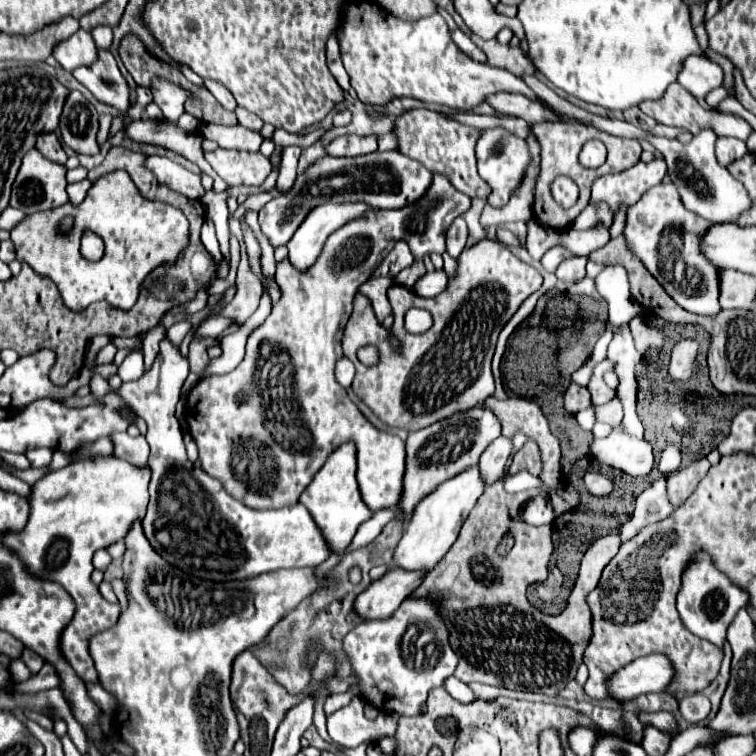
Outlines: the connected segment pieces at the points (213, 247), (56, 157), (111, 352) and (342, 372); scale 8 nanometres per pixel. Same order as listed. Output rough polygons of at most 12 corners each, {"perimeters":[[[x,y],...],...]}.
{"perimeters":[[[205,220],[201,242],[219,270],[223,256],[215,236],[215,226]],[[53,132],[39,134],[35,148],[45,158],[65,164],[61,142]],[[109,342],[97,352],[95,364],[111,362],[117,348]],[[347,358],[339,360],[335,376],[343,388],[349,388],[355,376]]]}

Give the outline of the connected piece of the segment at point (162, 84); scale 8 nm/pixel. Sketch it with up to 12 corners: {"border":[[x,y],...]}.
{"border":[[173,82],[151,84],[153,102],[169,120],[177,122],[191,96]]}

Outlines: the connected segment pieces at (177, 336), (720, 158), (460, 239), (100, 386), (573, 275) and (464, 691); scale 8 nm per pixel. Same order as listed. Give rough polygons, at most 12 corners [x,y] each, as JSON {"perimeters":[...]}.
{"perimeters":[[[175,322],[167,338],[179,344],[191,330],[191,322]],[[717,138],[715,156],[721,166],[747,154],[737,138]],[[455,218],[447,230],[447,252],[459,258],[467,242],[467,224]],[[93,376],[89,382],[91,396],[107,394],[111,390],[107,380]],[[585,256],[561,262],[555,275],[563,282],[585,278]],[[455,676],[447,680],[445,690],[461,704],[481,700],[467,684]]]}

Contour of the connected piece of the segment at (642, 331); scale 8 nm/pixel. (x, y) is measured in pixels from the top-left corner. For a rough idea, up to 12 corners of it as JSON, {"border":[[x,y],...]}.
{"border":[[641,316],[629,325],[641,356],[661,350],[667,338]]}

